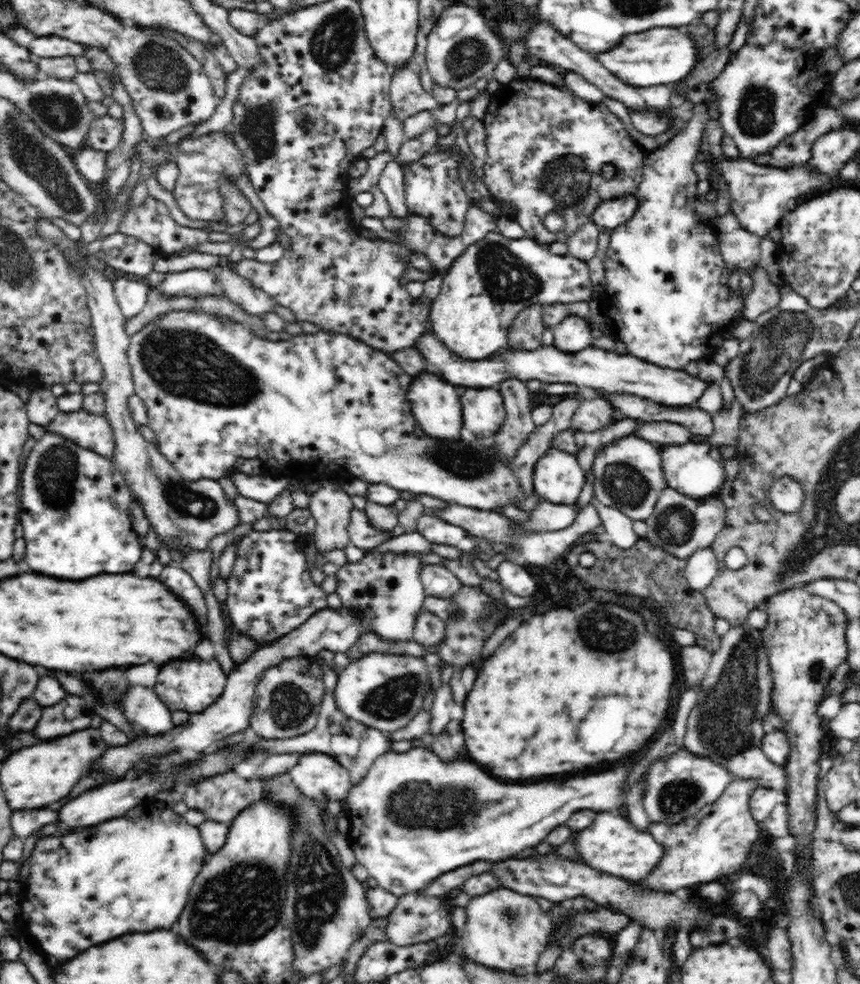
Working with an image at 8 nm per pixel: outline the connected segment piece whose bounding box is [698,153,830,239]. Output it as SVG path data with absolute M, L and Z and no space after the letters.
M700 153L698 160L704 162L709 170L715 170L721 176L727 186L726 195L730 199L730 211L736 215L742 228L760 239L766 238L768 232L778 226L780 219L788 211L787 204L791 198L797 199L812 191L812 188L830 180L825 174L813 170L807 162L784 169L759 165L749 159L728 159L726 156L719 161L714 161L712 154L703 157Z

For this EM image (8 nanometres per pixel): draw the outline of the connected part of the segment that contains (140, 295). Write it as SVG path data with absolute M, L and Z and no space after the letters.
M119 277L113 281L113 291L120 312L125 319L134 318L146 306L148 302L148 290L150 287L143 280L129 280L127 277Z

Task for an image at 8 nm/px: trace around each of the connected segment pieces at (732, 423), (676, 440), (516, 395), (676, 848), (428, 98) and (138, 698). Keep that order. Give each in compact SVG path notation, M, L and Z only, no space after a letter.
M737 401L731 405L730 409L720 410L712 416L714 434L708 437L709 443L713 447L737 446L740 418L742 418L742 407Z
M666 421L638 422L634 435L658 446L682 445L693 438L692 432L686 426Z
M513 376L504 378L498 390L503 396L506 419L494 435L495 446L506 456L506 461L512 463L517 458L520 446L535 434L537 428L531 416L531 393L525 381Z
M734 779L716 799L681 823L666 826L650 823L647 830L655 842L664 847L664 856L641 884L658 893L675 893L680 889L695 889L701 883L717 881L721 876L738 872L752 852L752 846L763 832L749 809L750 795L758 788L755 780Z
M410 62L398 69L392 67L390 78L390 100L394 116L404 122L406 118L422 112L432 110L440 105L431 93L422 89L419 70L412 70Z
M130 686L122 696L122 712L140 738L162 735L175 727L172 711L150 686Z

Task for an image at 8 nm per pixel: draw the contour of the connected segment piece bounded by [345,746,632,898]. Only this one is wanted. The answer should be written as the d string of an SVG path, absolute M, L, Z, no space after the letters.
M413 746L404 753L386 752L374 760L358 784L351 785L345 798L346 815L350 821L347 841L356 860L366 867L369 876L378 881L378 886L400 898L404 894L418 893L418 890L423 890L448 870L468 866L476 860L497 863L512 859L522 850L536 848L550 831L566 825L568 818L578 810L618 810L624 806L620 786L628 778L630 770L632 764L618 764L592 776L520 786L494 780L490 774L486 774L486 770L482 770L482 766L474 766L474 762L466 758L444 762L434 751L424 747Z

